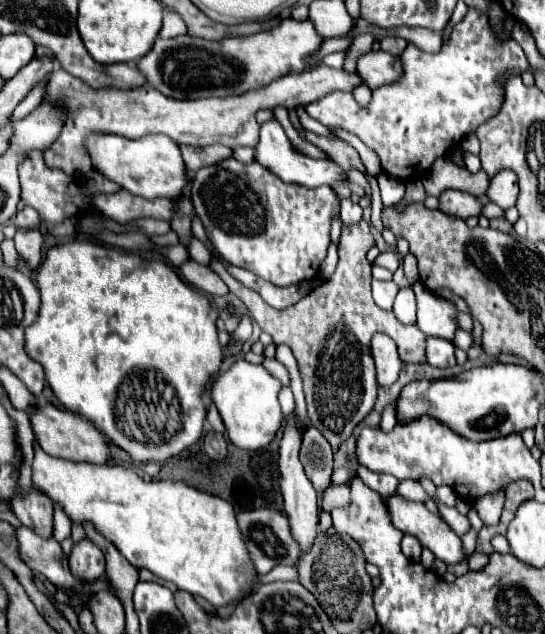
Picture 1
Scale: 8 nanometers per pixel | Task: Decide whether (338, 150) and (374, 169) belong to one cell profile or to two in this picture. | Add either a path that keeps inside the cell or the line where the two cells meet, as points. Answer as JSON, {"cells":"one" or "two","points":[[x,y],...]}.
{"cells":"two","points":[[341,140],[344,140],[356,149],[366,168],[366,173]]}

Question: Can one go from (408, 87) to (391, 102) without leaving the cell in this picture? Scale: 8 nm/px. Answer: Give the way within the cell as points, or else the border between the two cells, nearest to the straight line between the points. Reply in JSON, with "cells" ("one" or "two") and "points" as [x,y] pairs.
{"cells":"one","points":[[399,95]]}

